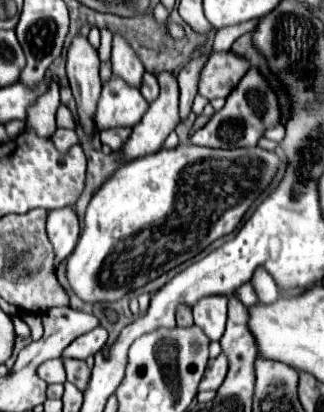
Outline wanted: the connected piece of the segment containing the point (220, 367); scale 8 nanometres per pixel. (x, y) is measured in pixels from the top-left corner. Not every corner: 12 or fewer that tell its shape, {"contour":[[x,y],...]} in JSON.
{"contour":[[226,354],[208,362],[200,390],[218,390],[228,372]]}

